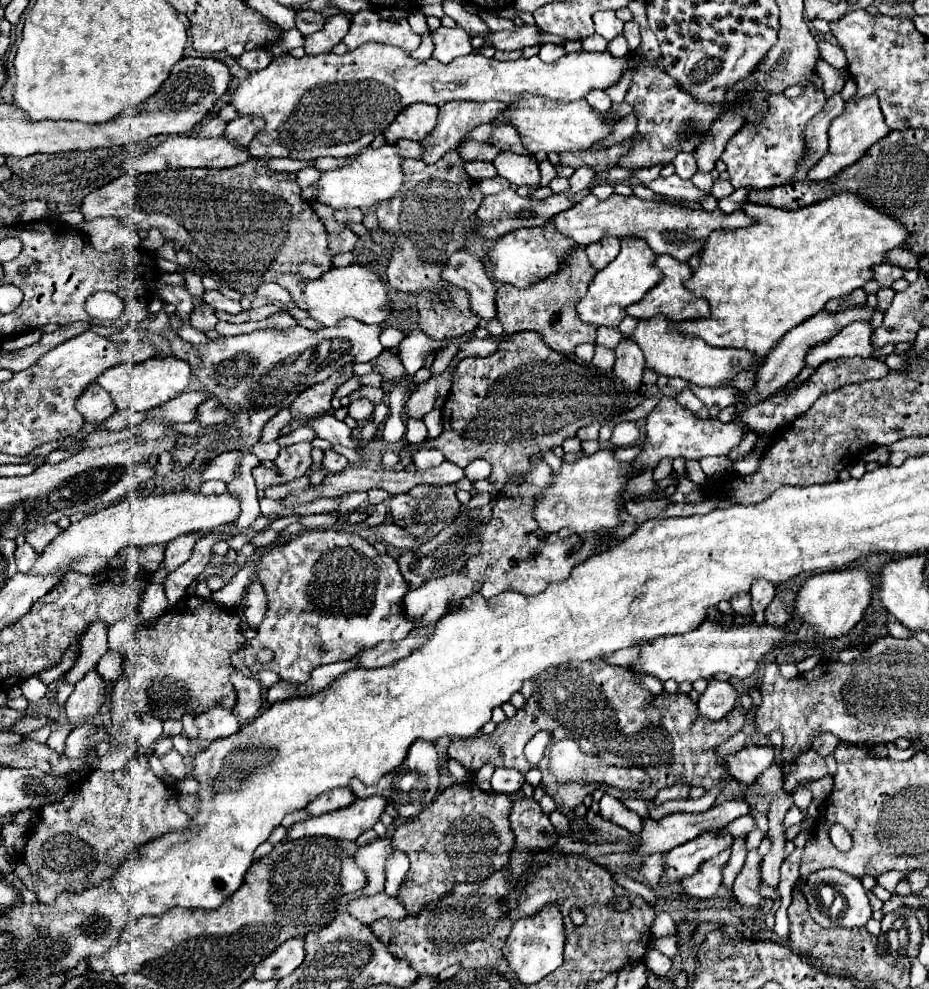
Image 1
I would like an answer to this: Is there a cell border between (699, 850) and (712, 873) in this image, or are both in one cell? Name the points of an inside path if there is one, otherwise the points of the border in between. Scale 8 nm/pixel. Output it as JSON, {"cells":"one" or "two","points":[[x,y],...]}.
{"cells":"two","points":[[679,880],[696,873],[704,861],[716,857],[718,853],[724,852],[726,849],[731,849]]}

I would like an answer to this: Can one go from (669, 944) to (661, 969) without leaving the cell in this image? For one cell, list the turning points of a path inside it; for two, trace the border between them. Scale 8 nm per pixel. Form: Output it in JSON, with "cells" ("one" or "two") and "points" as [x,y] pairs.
{"cells":"two","points":[[650,947],[657,949],[658,951],[660,951],[660,953],[663,953],[664,955],[667,955],[671,958]]}

